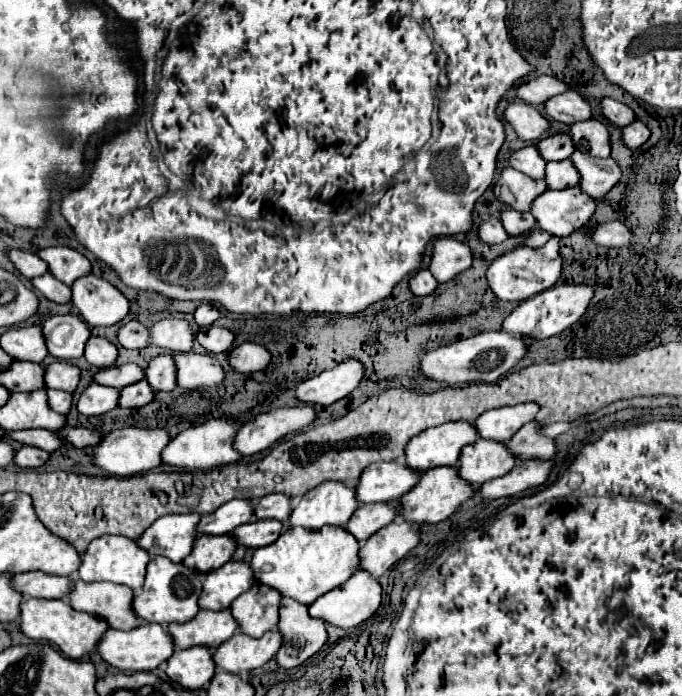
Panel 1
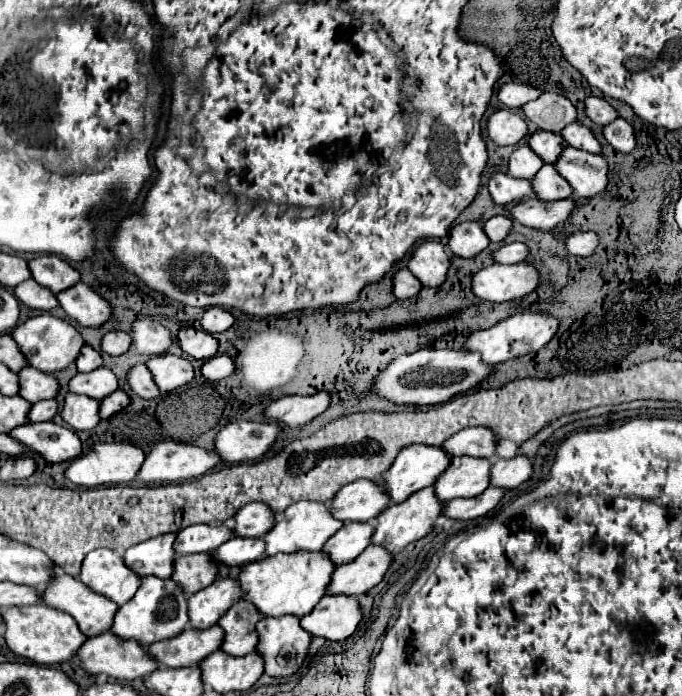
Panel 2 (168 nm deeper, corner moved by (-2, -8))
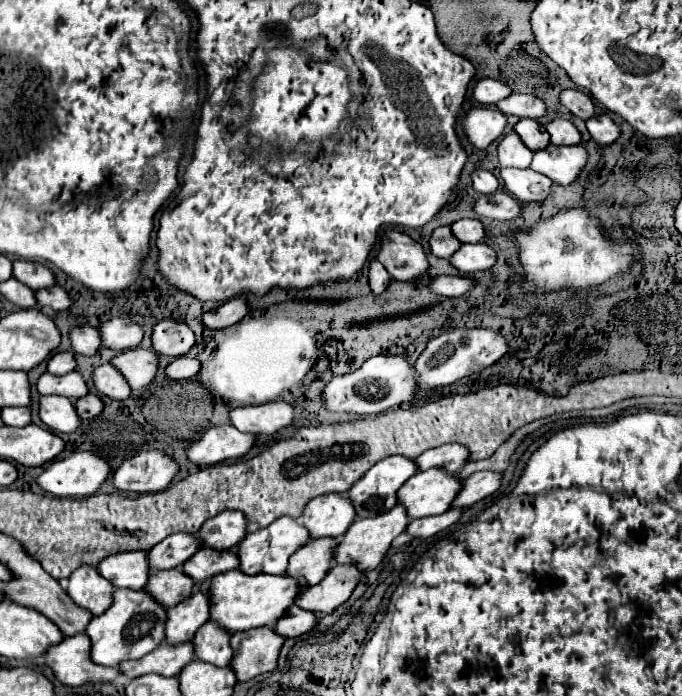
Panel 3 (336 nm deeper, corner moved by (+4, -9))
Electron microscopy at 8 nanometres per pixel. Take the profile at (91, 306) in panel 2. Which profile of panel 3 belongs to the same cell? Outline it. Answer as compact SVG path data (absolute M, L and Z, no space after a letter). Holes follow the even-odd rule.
M52 285L48 289L40 289L36 291L36 299L40 305L48 305L54 311L66 311L72 307L72 297L68 295L68 291L60 285Z

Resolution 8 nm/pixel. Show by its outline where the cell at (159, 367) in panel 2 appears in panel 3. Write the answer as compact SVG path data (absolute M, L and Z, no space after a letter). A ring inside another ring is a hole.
M140 347L128 349L124 353L118 353L112 359L112 365L126 377L132 389L142 389L152 383L156 371L158 371L158 355L154 351L144 351Z

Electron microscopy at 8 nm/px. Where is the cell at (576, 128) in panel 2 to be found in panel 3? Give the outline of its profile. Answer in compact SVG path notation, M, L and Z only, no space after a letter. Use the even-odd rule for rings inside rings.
M554 119L552 123L546 125L546 129L548 129L548 133L550 133L552 145L580 145L580 143L582 143L582 135L580 135L580 131L574 127L572 121Z

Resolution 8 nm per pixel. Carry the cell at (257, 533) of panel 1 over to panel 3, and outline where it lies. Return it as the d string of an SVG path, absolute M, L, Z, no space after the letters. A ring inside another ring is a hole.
M202 547L196 555L192 555L184 563L182 571L186 575L190 575L194 581L206 581L206 579L212 579L218 573L238 569L238 567L240 567L240 559L236 559L234 549L218 551L218 549Z

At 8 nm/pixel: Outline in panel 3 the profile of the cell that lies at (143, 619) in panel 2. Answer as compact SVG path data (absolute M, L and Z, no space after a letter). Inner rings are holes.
M116 589L114 603L100 617L92 617L86 635L92 639L92 661L106 667L116 667L126 659L140 659L164 641L166 607L156 603L144 589Z

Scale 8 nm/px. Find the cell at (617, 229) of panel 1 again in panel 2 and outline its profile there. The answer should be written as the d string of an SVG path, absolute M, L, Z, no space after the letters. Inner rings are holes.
M574 232L564 240L564 248L574 256L590 256L598 246L598 236L594 232Z

